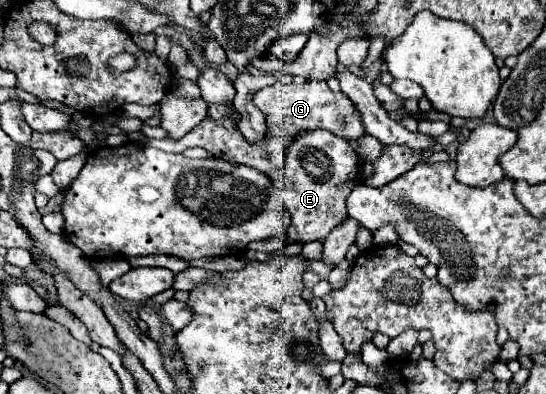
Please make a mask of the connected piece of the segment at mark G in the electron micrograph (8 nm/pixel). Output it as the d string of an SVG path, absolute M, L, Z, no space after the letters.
M303 81L303 83L291 83L291 85L275 83L275 85L255 91L251 101L265 115L265 123L267 123L265 137L257 143L249 143L241 135L241 131L233 123L233 117L223 117L221 121L215 121L215 119L209 119L209 115L207 115L203 119L203 123L199 123L195 129L191 129L185 137L181 137L177 141L149 139L149 145L157 147L161 151L167 151L167 153L183 153L187 147L203 147L217 159L239 163L239 165L249 165L253 169L263 171L273 181L279 181L283 177L285 151L299 133L325 129L347 141L359 141L367 135L361 115L355 109L355 105L351 103L351 99L343 93L333 93L325 81Z

